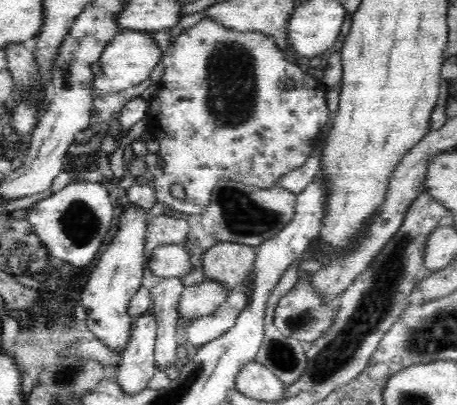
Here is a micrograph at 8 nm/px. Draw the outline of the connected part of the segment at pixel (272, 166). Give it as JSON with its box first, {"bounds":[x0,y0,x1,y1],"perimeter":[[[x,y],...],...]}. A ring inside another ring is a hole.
{"bounds":[145,18,334,218],"perimeter":[[[202,18],[191,28],[182,32],[179,36],[171,38],[169,48],[163,53],[164,73],[158,84],[159,92],[152,101],[149,101],[150,121],[147,123],[147,133],[152,131],[156,133],[158,141],[160,141],[160,151],[157,153],[148,153],[145,156],[146,166],[150,177],[154,177],[154,190],[158,201],[166,203],[168,209],[176,209],[177,212],[186,214],[192,218],[202,211],[206,211],[206,207],[210,204],[212,189],[217,186],[222,179],[230,179],[234,182],[244,183],[244,185],[256,186],[260,189],[270,189],[279,183],[279,180],[286,175],[287,172],[302,168],[302,165],[315,151],[315,147],[323,139],[327,128],[334,117],[327,106],[327,90],[323,87],[322,80],[310,76],[308,72],[302,72],[299,65],[294,62],[286,61],[284,53],[278,51],[278,47],[274,45],[275,39],[262,31],[236,31],[224,27],[217,20],[210,18]],[[172,185],[180,185],[184,188],[184,197],[178,199],[171,195],[170,187]]]}

